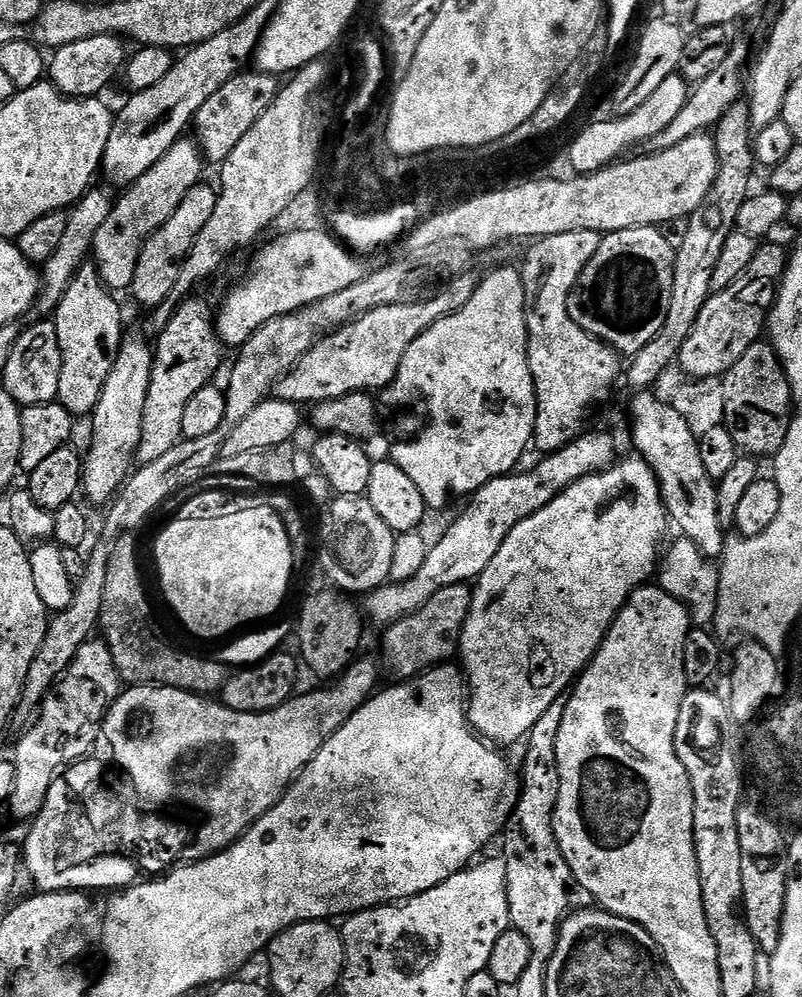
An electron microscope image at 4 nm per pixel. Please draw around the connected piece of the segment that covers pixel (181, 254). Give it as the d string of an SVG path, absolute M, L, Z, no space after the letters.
M207 182L195 184L182 198L178 210L166 218L166 222L153 234L142 246L138 266L134 270L134 282L130 289L130 295L147 310L156 310L168 304L168 296L178 286L178 278L182 274L182 266L198 238L206 222L210 222L210 214L214 214L214 206L218 192Z

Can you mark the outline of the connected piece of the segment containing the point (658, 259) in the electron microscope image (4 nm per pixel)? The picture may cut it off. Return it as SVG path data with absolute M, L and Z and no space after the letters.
M653 226L607 233L601 239L594 258L590 258L586 270L582 270L576 289L568 299L570 318L574 318L574 322L582 326L582 330L586 330L591 336L598 338L603 344L609 344L628 358L638 355L656 337L658 330L662 330L662 325L666 323L666 314L670 311L676 249L673 241L668 241L660 232L663 231Z

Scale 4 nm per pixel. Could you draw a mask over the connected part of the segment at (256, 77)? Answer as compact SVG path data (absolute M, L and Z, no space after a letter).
M259 70L248 71L241 71L240 75L232 77L230 82L210 94L210 98L206 98L198 110L194 121L194 136L209 165L219 166L226 158L230 158L230 154L234 154L234 146L246 138L250 126L254 126L254 122L262 118L262 114L274 102L278 91L277 77Z

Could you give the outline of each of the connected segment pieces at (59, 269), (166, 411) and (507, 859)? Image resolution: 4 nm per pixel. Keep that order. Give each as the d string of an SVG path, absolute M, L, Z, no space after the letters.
M99 186L89 188L88 193L78 203L73 204L68 212L62 243L59 244L58 250L54 250L54 254L50 254L48 261L42 265L40 294L36 297L34 305L37 317L48 318L55 313L66 290L70 290L70 284L74 282L78 270L83 264L89 263L94 238L98 236L98 229L102 227L102 222L106 222L106 218L110 218L110 210L114 203L114 195L112 196L111 192L113 189L108 188L99 188Z
M197 298L185 299L176 308L174 318L159 333L160 341L154 344L150 394L146 394L146 414L142 418L142 438L138 460L141 465L156 462L162 454L169 453L182 439L182 414L186 402L198 390L213 383L212 375L220 368L222 341L216 335L213 309L208 309Z
M560 696L542 718L528 731L524 748L524 765L518 768L520 797L516 809L502 833L504 853L502 859L506 870L506 886L510 902L511 927L518 929L530 944L532 957L528 976L543 981L544 970L556 949L556 937L564 919L577 910L593 907L590 890L574 878L574 870L566 862L558 846L554 830L556 803L560 779L558 778L558 726L568 705L568 696Z

